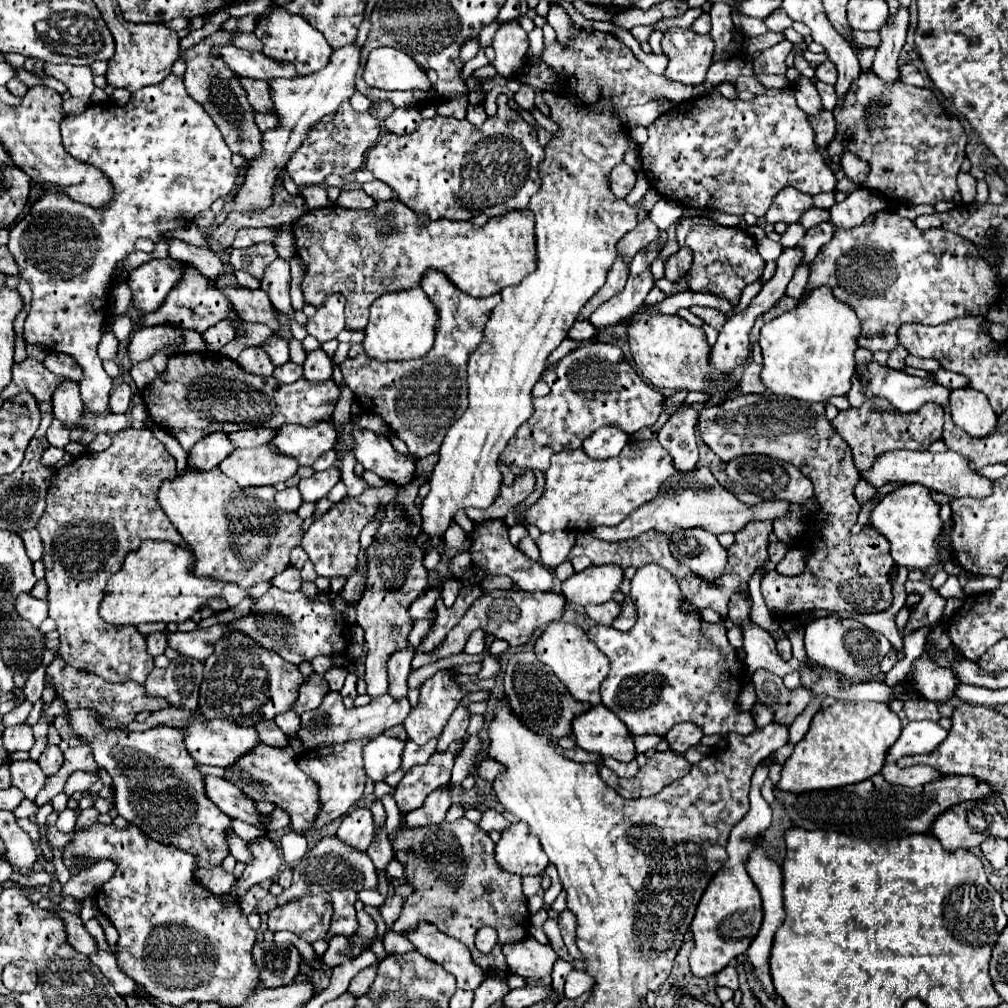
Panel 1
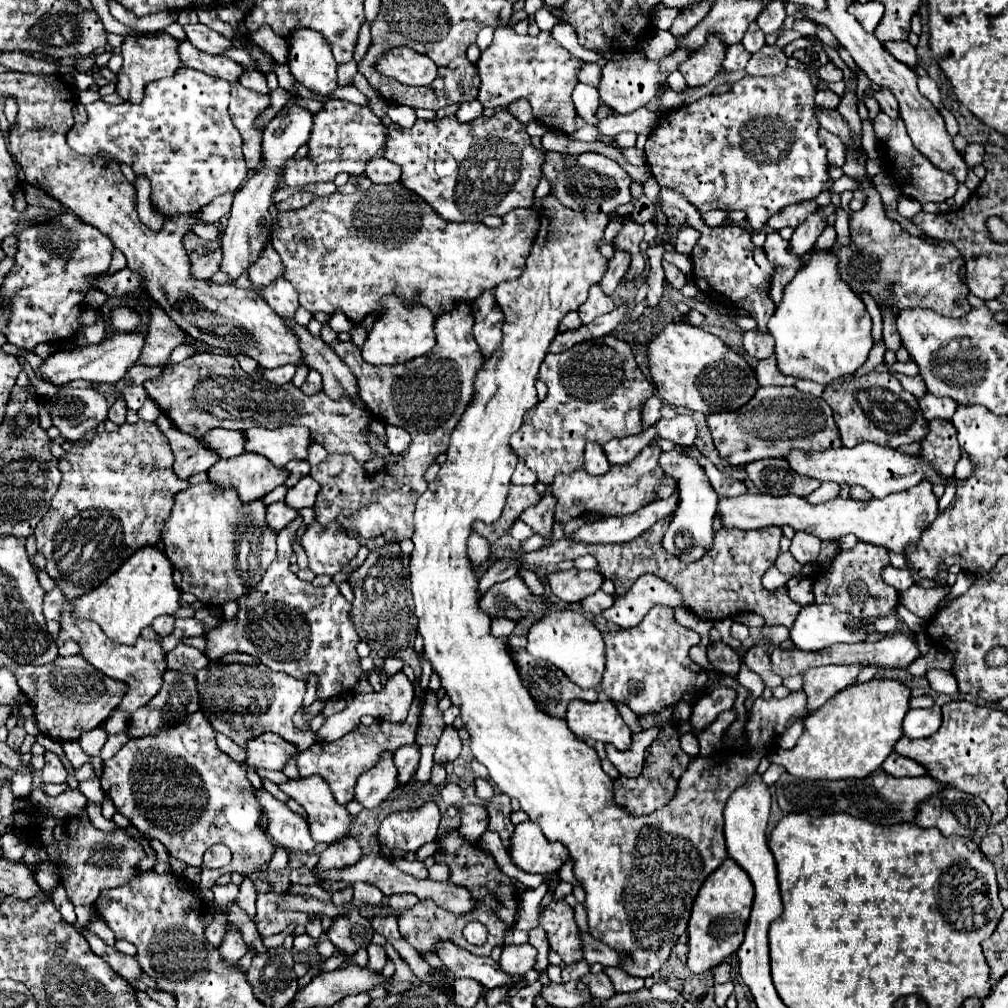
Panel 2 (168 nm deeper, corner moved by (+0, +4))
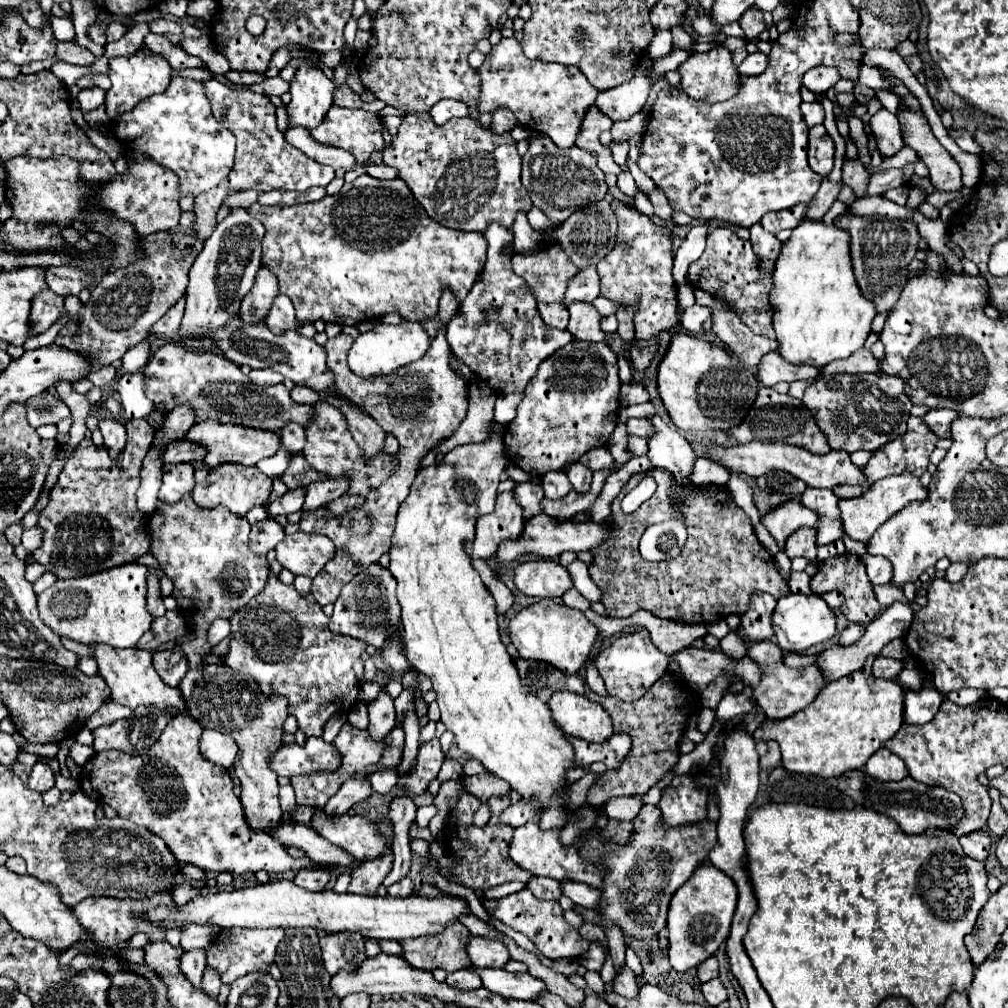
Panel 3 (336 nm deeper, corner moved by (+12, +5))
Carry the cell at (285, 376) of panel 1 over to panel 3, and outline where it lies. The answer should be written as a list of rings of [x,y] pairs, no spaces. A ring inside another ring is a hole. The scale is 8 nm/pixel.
[[[256,369],[256,371],[250,371],[248,377],[256,385],[276,385],[284,381],[284,377],[280,373],[274,373],[272,369]]]

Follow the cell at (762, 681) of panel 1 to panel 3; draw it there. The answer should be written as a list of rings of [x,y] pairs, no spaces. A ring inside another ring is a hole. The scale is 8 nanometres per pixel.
[[[758,593],[750,601],[750,611],[742,615],[742,633],[746,641],[756,643],[762,639],[770,639],[774,635],[772,627],[772,611],[776,607],[776,599],[768,593]]]

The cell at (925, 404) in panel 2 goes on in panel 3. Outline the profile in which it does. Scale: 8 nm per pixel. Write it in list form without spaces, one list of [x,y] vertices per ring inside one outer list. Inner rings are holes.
[[[930,409],[922,421],[928,423],[928,427],[938,435],[938,437],[950,437],[948,435],[948,427],[952,423],[952,419],[956,419],[956,411],[948,411],[948,409]]]

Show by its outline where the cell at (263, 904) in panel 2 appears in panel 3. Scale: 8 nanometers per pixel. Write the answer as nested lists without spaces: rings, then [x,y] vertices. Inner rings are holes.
[[[232,927],[224,929],[208,947],[206,947],[206,957],[208,965],[220,971],[220,977],[224,983],[234,983],[238,977],[252,973],[252,971],[268,971],[270,961],[274,959],[276,945],[284,937],[284,929],[242,929],[242,927]]]

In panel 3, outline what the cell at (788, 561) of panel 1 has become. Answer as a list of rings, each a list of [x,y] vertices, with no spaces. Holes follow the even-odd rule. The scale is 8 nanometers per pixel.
[[[804,527],[804,529],[792,533],[792,535],[786,539],[784,551],[786,551],[786,555],[788,555],[790,559],[794,559],[794,557],[816,559],[816,545],[814,545],[814,539],[816,539],[816,529]]]

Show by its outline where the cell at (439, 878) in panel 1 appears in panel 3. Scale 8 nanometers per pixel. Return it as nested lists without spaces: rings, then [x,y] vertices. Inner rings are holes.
[[[458,921],[448,923],[442,933],[414,939],[400,939],[404,959],[418,969],[434,971],[456,971],[470,967],[470,957],[466,953],[466,943],[470,939],[470,931]]]

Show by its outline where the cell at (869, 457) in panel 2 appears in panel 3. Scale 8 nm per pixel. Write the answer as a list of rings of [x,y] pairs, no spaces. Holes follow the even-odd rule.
[[[752,441],[752,443],[746,443],[746,445],[734,445],[734,447],[728,447],[728,449],[724,449],[724,447],[710,447],[708,449],[708,457],[712,461],[720,461],[722,465],[730,467],[736,473],[744,473],[744,475],[750,475],[750,477],[758,477],[758,475],[764,475],[768,471],[780,469],[780,471],[786,471],[786,473],[794,475],[796,479],[802,479],[810,487],[860,485],[864,491],[868,491],[872,487],[872,483],[866,481],[864,469],[852,463],[848,451],[830,451],[826,455],[814,455],[814,453],[804,451],[802,447],[794,447],[794,445]]]

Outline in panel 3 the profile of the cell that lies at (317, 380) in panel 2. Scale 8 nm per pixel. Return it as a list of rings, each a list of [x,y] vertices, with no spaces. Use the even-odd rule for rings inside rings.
[[[296,385],[296,387],[290,391],[290,395],[292,395],[292,399],[294,399],[296,403],[316,405],[316,403],[320,401],[320,395],[318,395],[314,389],[306,387],[306,385]]]

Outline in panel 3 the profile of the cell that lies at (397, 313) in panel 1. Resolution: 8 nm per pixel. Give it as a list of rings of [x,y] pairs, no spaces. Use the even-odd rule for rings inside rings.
[[[402,321],[400,325],[376,323],[368,333],[356,337],[356,341],[348,351],[348,365],[360,377],[386,375],[396,371],[398,367],[404,367],[420,359],[428,347],[430,347],[430,335],[426,333],[422,323],[410,323],[410,321]]]

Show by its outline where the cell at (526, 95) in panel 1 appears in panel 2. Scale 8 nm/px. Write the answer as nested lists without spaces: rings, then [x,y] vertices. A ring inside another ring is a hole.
[[[516,100],[516,102],[512,102],[512,104],[508,106],[508,112],[510,112],[516,120],[520,120],[522,124],[528,124],[528,122],[532,120],[532,108],[530,108],[530,104],[528,104],[526,100]]]

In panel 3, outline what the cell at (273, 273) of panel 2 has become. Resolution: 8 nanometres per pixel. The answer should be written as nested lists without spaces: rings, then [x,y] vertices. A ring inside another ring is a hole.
[[[260,267],[254,279],[252,289],[244,295],[240,305],[240,315],[248,321],[262,321],[268,315],[268,307],[272,299],[278,295],[278,281],[276,275],[268,267]]]

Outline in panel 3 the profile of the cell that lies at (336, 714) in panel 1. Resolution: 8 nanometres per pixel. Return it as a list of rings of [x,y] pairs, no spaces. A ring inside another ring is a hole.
[[[364,703],[357,704],[356,708],[348,713],[348,722],[358,729],[366,729],[368,727],[367,705]]]

